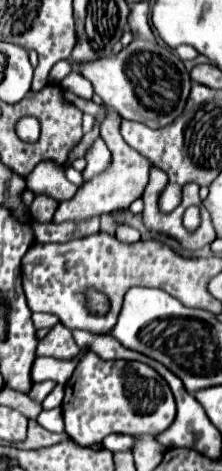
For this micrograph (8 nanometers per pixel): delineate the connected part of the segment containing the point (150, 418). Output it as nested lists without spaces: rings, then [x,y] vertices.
[[[88,352],[80,358],[72,378],[64,386],[62,414],[68,436],[78,446],[102,442],[108,434],[160,434],[176,418],[176,402],[166,380],[146,364],[130,360],[102,360]]]

